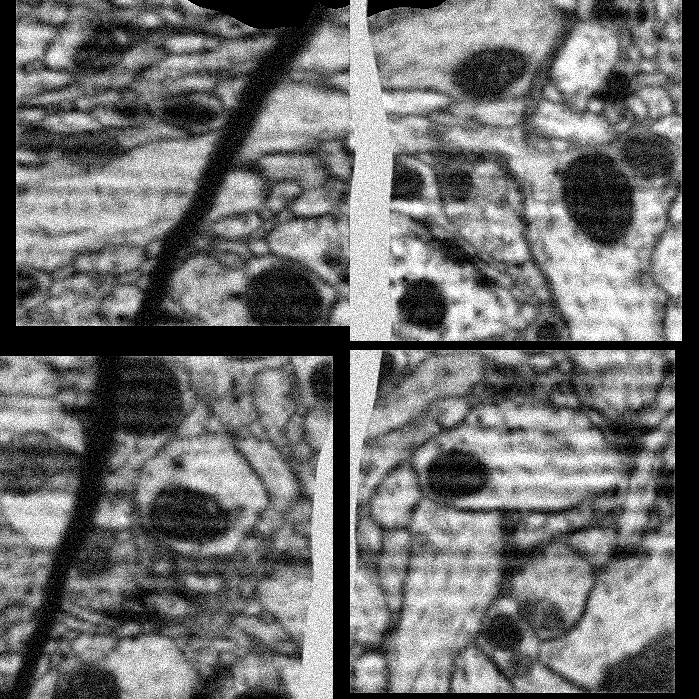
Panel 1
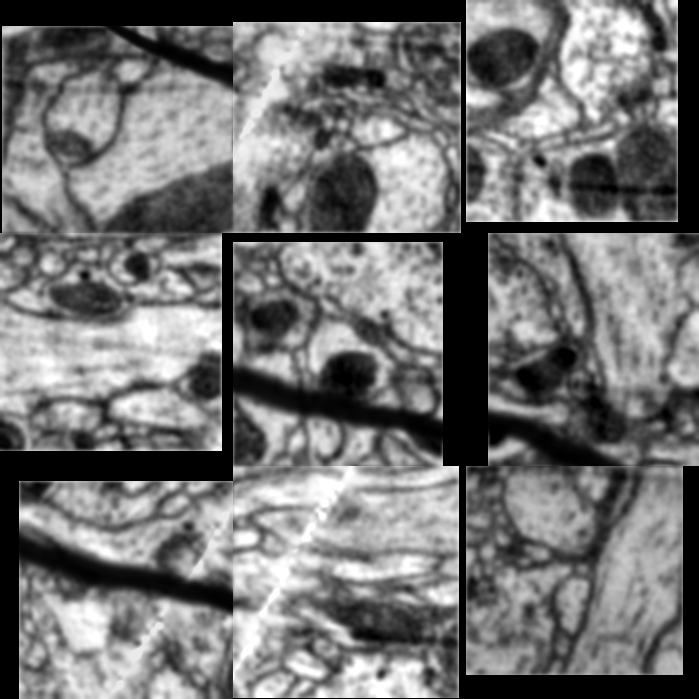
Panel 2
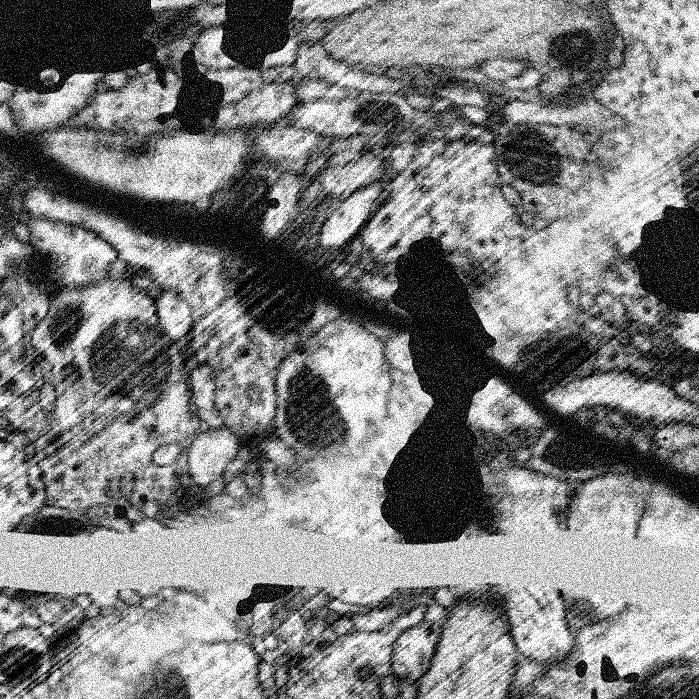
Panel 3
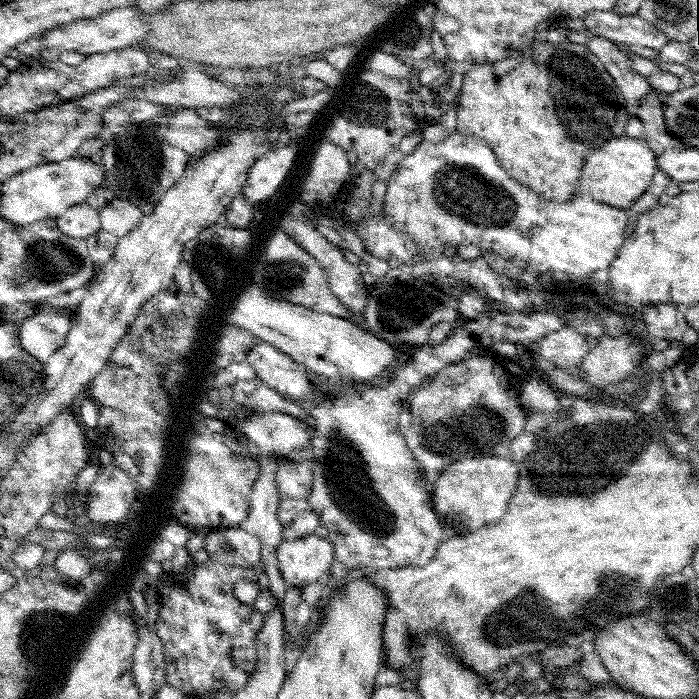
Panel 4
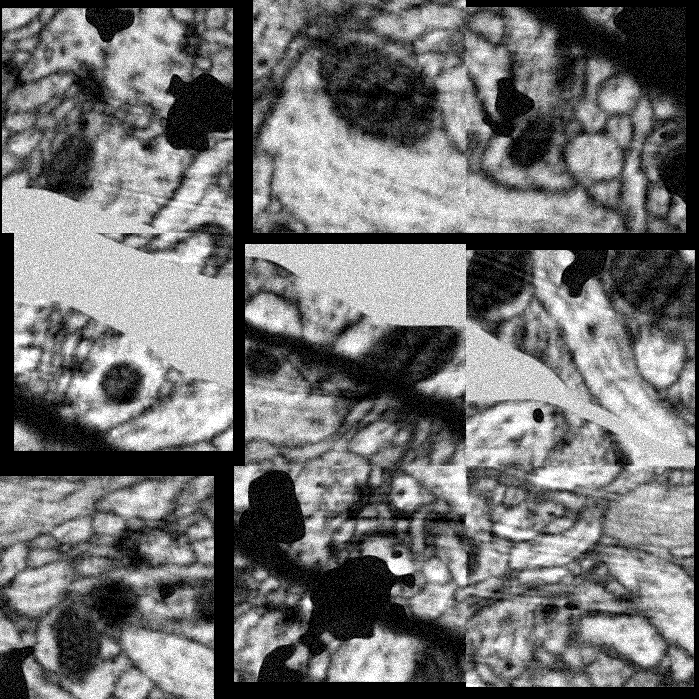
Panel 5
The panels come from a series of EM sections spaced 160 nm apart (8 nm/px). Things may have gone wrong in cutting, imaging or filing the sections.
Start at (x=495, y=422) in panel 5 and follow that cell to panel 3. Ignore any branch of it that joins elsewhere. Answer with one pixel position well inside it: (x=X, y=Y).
(x=329, y=389)

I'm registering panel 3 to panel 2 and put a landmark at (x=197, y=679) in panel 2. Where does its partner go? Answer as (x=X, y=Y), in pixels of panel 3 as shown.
(x=247, y=419)

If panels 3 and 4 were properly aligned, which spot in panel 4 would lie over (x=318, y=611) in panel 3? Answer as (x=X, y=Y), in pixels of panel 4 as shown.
(x=188, y=524)

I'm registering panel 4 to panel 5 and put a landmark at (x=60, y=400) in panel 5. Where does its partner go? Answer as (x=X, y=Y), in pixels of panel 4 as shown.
(x=354, y=280)

